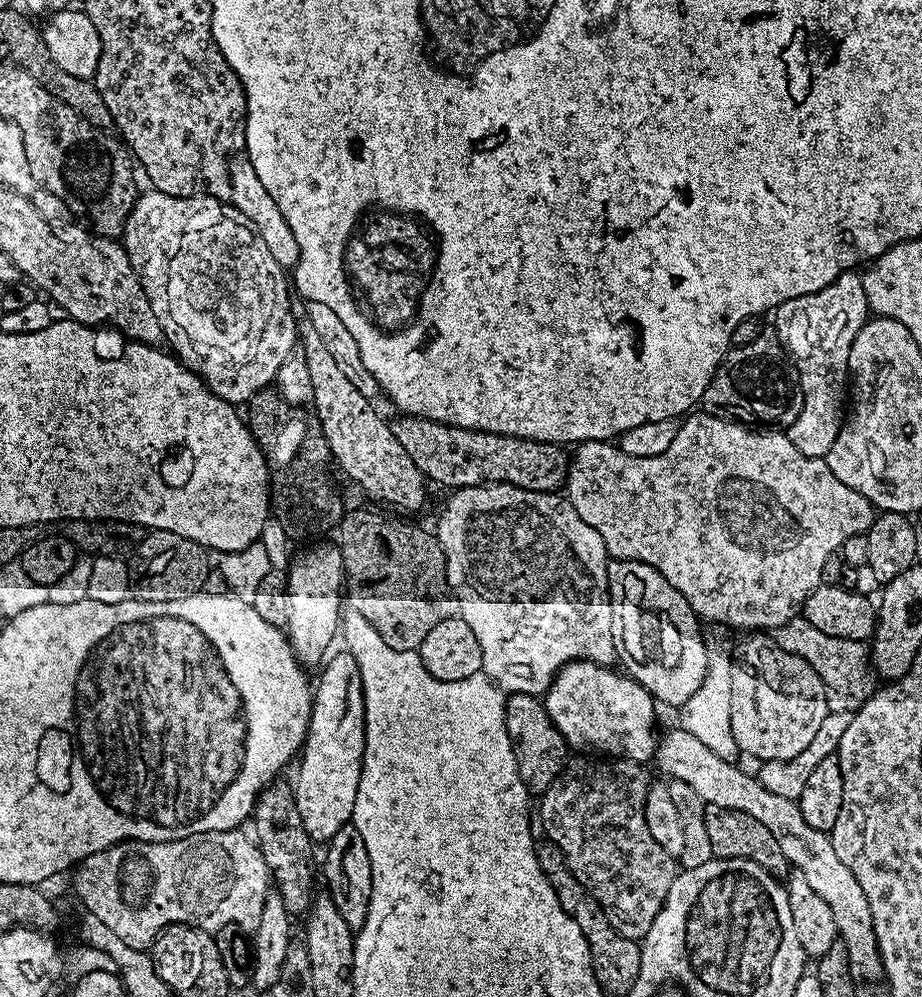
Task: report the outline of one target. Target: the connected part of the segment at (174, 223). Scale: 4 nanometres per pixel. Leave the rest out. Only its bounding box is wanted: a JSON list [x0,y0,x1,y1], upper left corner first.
[122,190,205,341]

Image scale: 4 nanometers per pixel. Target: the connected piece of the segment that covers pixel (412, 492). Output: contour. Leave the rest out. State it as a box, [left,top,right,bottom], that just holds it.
[298,318,426,512]

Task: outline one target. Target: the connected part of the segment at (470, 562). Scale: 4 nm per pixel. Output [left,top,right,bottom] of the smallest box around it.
[434,484,618,697]

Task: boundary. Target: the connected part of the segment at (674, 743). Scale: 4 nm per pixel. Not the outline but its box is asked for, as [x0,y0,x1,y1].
[654,726,882,981]

